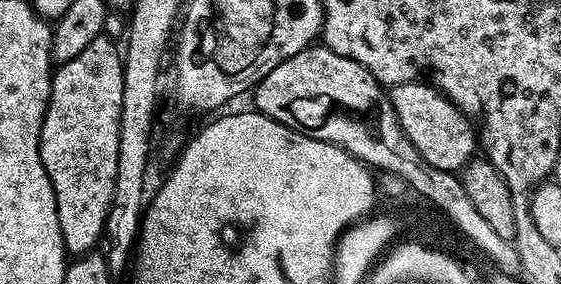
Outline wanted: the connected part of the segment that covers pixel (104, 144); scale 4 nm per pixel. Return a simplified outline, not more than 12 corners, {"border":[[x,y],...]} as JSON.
{"border":[[121,48],[54,69],[39,149],[63,246],[92,251],[117,182]]}

